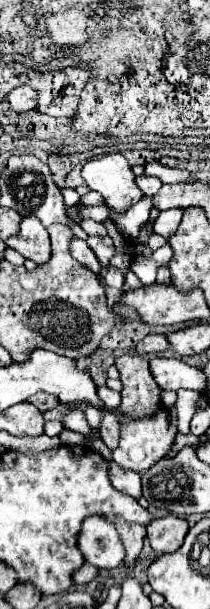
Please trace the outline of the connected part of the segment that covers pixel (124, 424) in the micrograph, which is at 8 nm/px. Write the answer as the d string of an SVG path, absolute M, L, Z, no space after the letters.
M163 408L159 414L149 418L119 418L119 422L121 422L121 440L117 450L113 452L113 462L117 466L141 474L141 470L149 470L157 460L169 454L173 438L177 434L175 408Z

